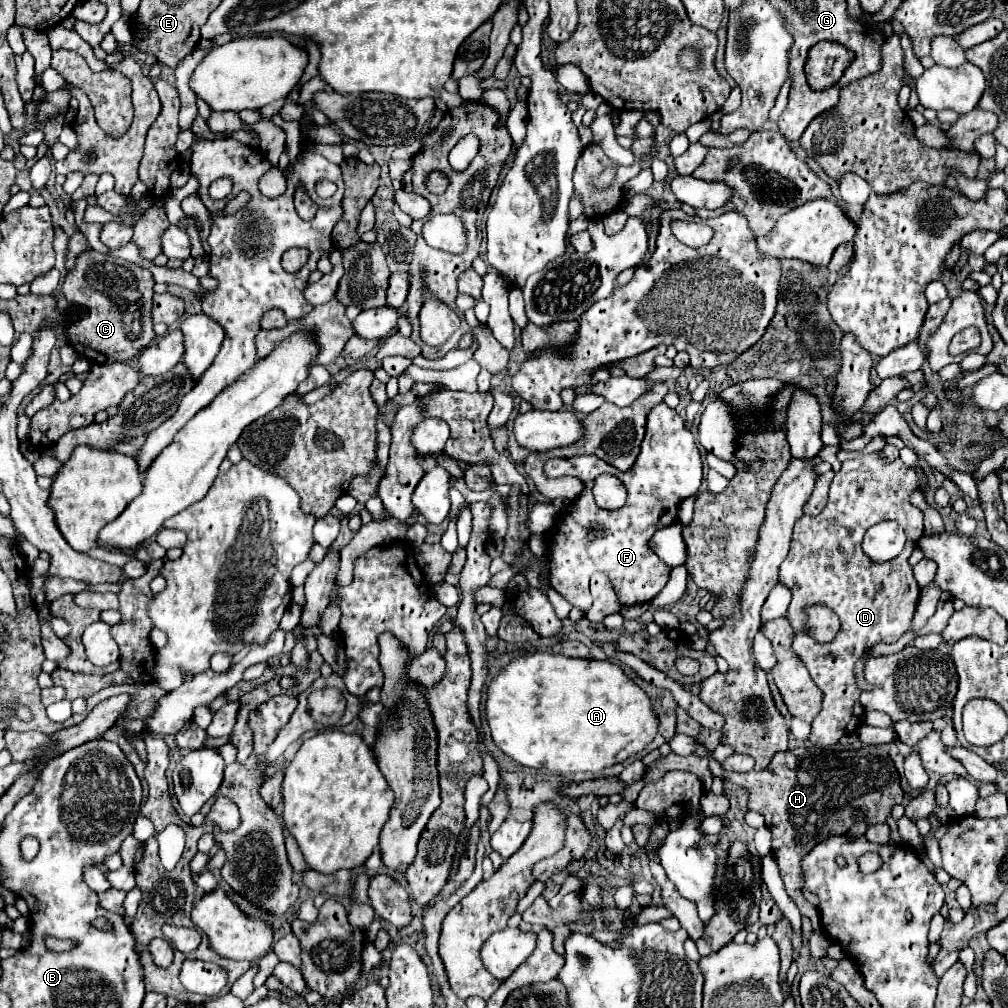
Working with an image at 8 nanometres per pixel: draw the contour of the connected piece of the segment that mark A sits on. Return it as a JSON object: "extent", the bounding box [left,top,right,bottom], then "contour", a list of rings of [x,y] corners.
{"extent":[486,653,658,773],"contour":[[[528,653],[528,655],[520,657],[520,659],[510,661],[506,667],[502,667],[500,673],[490,681],[488,691],[486,691],[486,721],[488,721],[488,727],[490,727],[492,741],[496,743],[496,747],[504,755],[508,755],[510,759],[514,759],[516,763],[520,763],[524,767],[548,769],[548,771],[556,771],[556,773],[578,773],[578,771],[598,773],[604,767],[610,767],[614,763],[622,763],[630,755],[642,751],[652,741],[652,737],[656,735],[656,729],[658,729],[658,721],[656,721],[656,717],[652,713],[652,707],[648,705],[648,695],[632,679],[628,679],[624,675],[620,665],[614,665],[610,661],[574,659],[574,657],[566,657],[566,655],[554,655],[554,653]]]}

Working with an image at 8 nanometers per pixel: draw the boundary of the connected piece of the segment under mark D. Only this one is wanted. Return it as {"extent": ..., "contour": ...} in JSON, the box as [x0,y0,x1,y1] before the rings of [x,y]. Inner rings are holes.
{"extent":[780,453,924,747],"contour":[[[862,453],[856,459],[844,461],[830,485],[826,509],[816,517],[800,517],[794,527],[790,553],[780,565],[780,583],[792,591],[786,617],[798,629],[794,649],[824,695],[822,711],[816,715],[810,735],[810,741],[820,747],[838,743],[840,737],[854,733],[862,723],[864,709],[858,703],[860,689],[854,681],[854,663],[874,643],[896,643],[910,629],[920,587],[912,575],[908,557],[924,533],[922,513],[910,505],[910,493],[914,489],[918,489],[918,477],[900,459],[884,463],[878,453]],[[886,519],[898,521],[908,541],[898,557],[886,563],[874,563],[862,551],[862,537],[866,529]],[[816,603],[828,605],[842,623],[836,639],[826,645],[816,643],[802,625],[804,609]]]}

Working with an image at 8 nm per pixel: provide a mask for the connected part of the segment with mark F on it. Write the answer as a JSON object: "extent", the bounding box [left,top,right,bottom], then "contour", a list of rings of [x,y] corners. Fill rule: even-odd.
{"extent":[544,403,702,615],"contour":[[[658,403],[648,413],[646,437],[634,467],[620,473],[616,467],[598,459],[596,455],[578,455],[570,459],[548,459],[544,465],[548,477],[574,475],[586,481],[586,489],[574,501],[574,513],[564,513],[552,531],[546,535],[550,557],[550,585],[584,615],[592,607],[588,589],[590,575],[604,571],[612,581],[622,605],[638,605],[652,601],[668,583],[670,567],[658,559],[648,547],[656,529],[672,525],[678,517],[680,503],[696,495],[702,481],[702,461],[690,429],[682,417],[666,403]],[[600,473],[612,473],[628,489],[628,503],[616,511],[600,509],[594,501],[592,487]]]}

